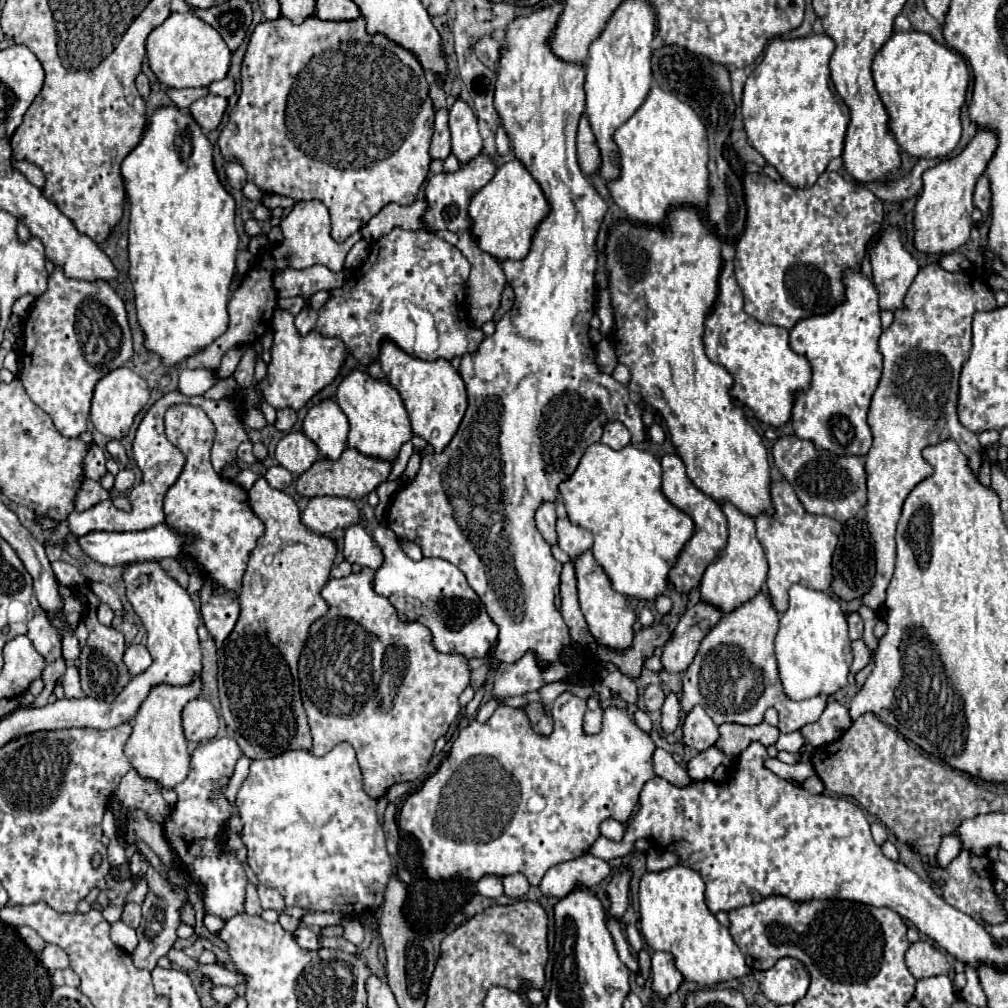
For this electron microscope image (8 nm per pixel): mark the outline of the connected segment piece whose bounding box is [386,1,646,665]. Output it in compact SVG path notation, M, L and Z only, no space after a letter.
M558 1L546 9L540 9L536 13L532 13L530 17L520 17L516 21L510 23L508 27L508 47L502 49L500 55L500 65L498 65L498 81L496 81L496 95L494 95L494 107L502 119L502 125L512 141L514 153L516 157L526 165L526 169L532 173L532 177L540 183L548 203L550 203L550 213L548 217L540 223L534 239L532 239L532 247L530 253L520 259L520 261L512 261L512 259L504 259L502 261L502 269L506 275L508 285L514 289L514 307L496 323L496 331L488 337L484 337L484 341L478 345L478 349L474 353L466 353L462 357L460 363L460 375L466 383L468 389L468 409L466 415L456 431L456 435L452 437L452 441L446 445L446 449L442 453L426 453L420 451L420 469L416 473L416 477L402 487L388 511L386 517L386 525L396 533L396 537L400 541L412 541L416 543L424 557L438 557L438 559L446 559L450 563L454 563L468 579L470 587L476 591L476 595L482 599L482 603L486 605L488 615L492 617L492 621L498 625L500 633L498 633L498 641L496 641L496 659L498 661L508 661L508 663L516 663L526 651L534 651L538 655L538 661L542 665L548 665L552 661L560 659L562 647L570 643L570 635L568 635L568 625L564 623L560 611L554 605L554 595L556 595L556 587L560 585L560 569L562 563L558 563L552 557L550 545L544 541L542 533L538 531L538 527L534 525L534 513L538 509L538 505L542 501L556 501L560 491L558 485L560 481L564 481L564 477L570 477L580 461L580 457L584 455L584 449L596 441L600 441L602 429L608 421L622 421L630 435L632 435L632 443L642 443L644 441L644 423L642 423L642 409L638 403L632 401L628 389L624 385L620 385L612 375L604 373L598 363L596 363L596 353L594 347L590 343L588 337L588 329L590 329L590 319L594 315L594 271L596 271L596 261L598 261L598 253L596 253L596 237L598 237L598 229L602 225L604 213L608 209L606 201L598 195L598 191L594 189L594 185L590 183L590 179L582 173L578 159L576 159L576 127L580 121L580 115L586 109L586 95L584 95L584 67L578 63L566 63L560 61L550 49L548 49L548 37L552 35L552 29L562 13L562 5L564 1Z

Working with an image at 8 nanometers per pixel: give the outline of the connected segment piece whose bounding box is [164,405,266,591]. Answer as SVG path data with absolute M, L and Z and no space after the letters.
M170 407L166 413L166 437L186 457L180 477L164 495L166 525L180 535L192 537L184 547L184 555L192 557L194 565L202 569L206 577L210 577L218 587L238 591L248 563L248 553L256 547L256 539L266 531L264 523L250 509L248 491L236 481L220 477L212 469L208 451L214 441L214 425L200 407Z

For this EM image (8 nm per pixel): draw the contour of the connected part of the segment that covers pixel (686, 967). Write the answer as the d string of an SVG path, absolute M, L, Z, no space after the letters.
M676 865L660 873L646 873L640 881L640 931L648 947L674 955L684 979L710 987L751 973L730 931L722 927L704 903L704 881L690 867Z

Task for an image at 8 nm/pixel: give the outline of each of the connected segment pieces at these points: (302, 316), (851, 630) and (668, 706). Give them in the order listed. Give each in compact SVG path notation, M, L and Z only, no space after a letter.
M306 305L298 315L296 315L296 327L298 327L298 331L302 333L302 335L306 335L308 331L312 331L314 329L314 325L316 325L316 311L310 307L310 305Z
M858 611L848 615L848 635L850 635L850 639L862 637L862 617L858 615Z
M668 693L664 705L662 705L662 729L666 733L672 733L680 723L680 701L676 693Z

